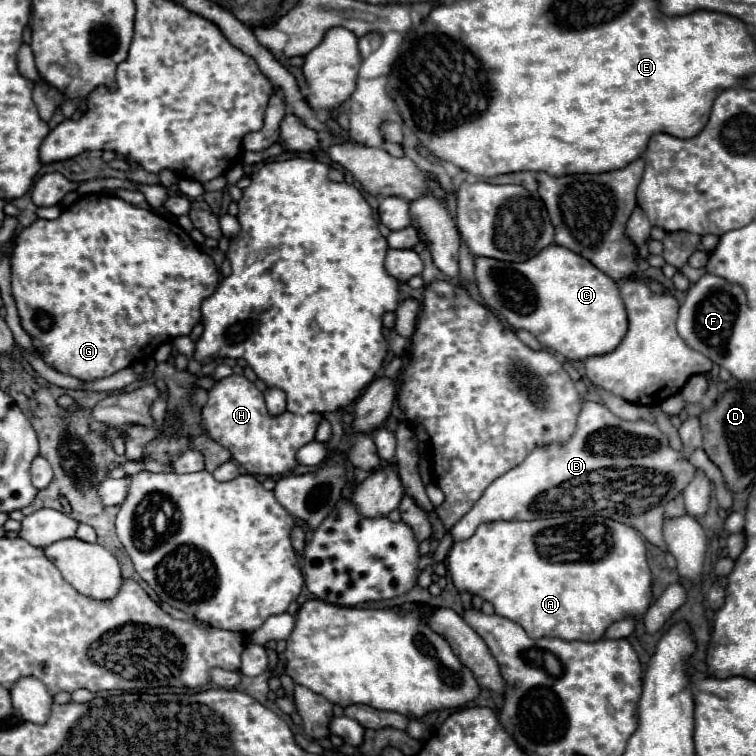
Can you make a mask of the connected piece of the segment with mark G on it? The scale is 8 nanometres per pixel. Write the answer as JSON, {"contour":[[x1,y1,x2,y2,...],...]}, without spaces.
{"contour":[[96,195,94,203,82,203,78,207,70,207,64,209,62,215,54,221,48,219,36,219,32,225,28,225,26,229,22,229,16,239,14,239,14,249,10,253,10,269,12,269,12,295,16,299,16,307,18,307,18,315,20,315,20,323,24,327,24,331,32,337,34,349,44,357,46,365,50,365,52,369,64,373,64,375,72,375,84,383,96,381,96,379,104,379,114,375,116,371,130,367,136,361,144,361,150,359,154,355,154,351,158,349,158,345,172,341,174,337,180,335,190,335,192,327,200,321,200,305,206,297,210,297,216,287,218,287,218,269,212,261,210,255,202,253,198,249,198,245,190,239,190,235,186,237,182,233,182,237,178,235,178,225,162,215,156,215,154,211,136,207,116,195]]}

